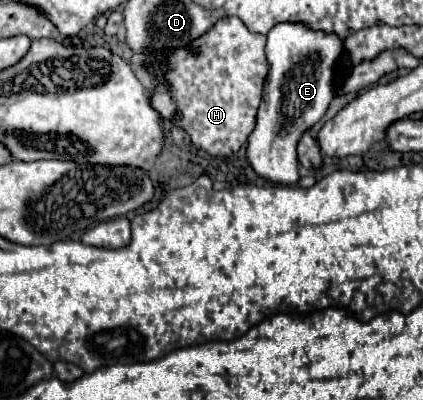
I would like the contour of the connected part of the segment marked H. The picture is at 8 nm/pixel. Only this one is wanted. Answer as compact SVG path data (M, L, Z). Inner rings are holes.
M225 16L213 24L203 36L195 38L189 46L173 48L169 50L159 64L147 66L151 82L153 82L153 94L151 94L151 106L165 118L171 120L177 128L189 134L191 142L213 154L213 156L231 156L235 154L249 138L249 134L255 128L255 116L261 102L263 92L263 80L267 78L267 58L265 58L265 36L253 34L247 30L247 26L235 18ZM175 114L181 114L181 118L175 118Z

